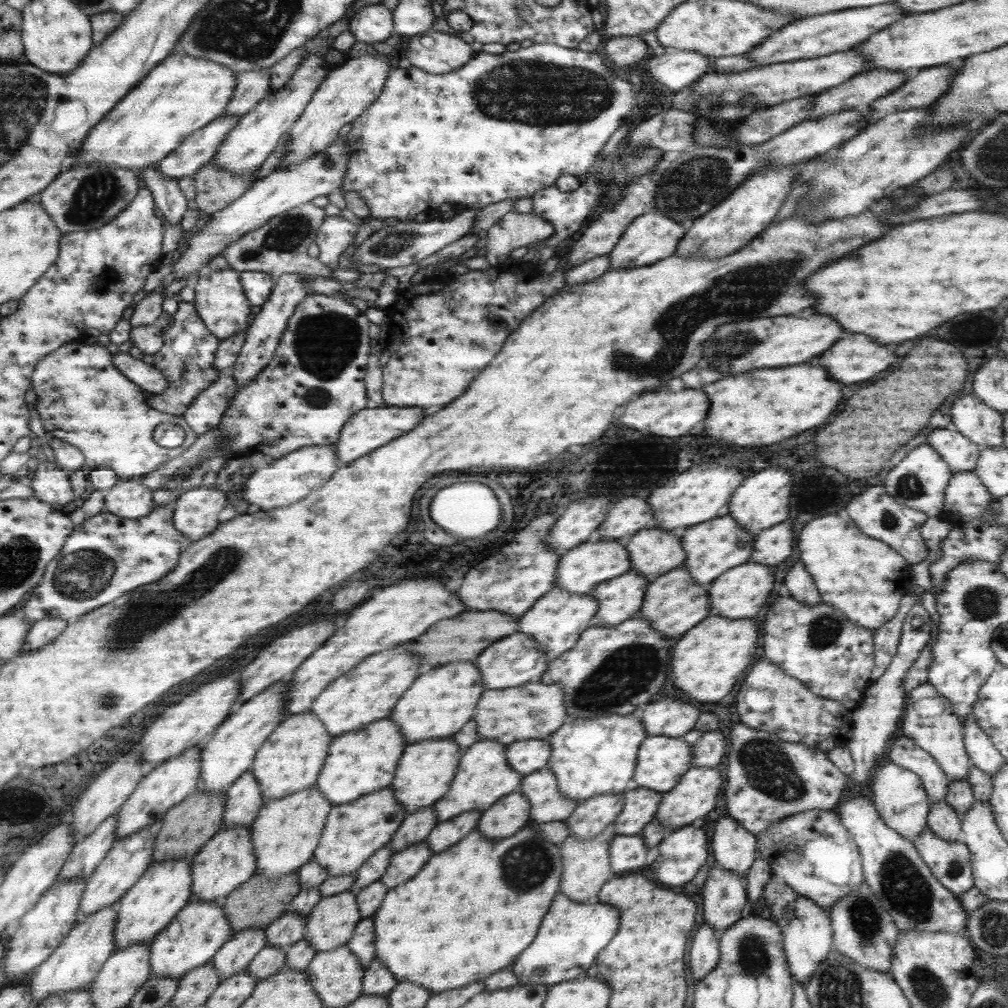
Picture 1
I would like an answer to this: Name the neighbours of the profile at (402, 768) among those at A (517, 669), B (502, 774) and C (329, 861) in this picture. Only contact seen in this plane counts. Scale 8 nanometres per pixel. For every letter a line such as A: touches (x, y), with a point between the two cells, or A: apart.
A: apart
B: touches (451, 779)
C: touches (396, 800)

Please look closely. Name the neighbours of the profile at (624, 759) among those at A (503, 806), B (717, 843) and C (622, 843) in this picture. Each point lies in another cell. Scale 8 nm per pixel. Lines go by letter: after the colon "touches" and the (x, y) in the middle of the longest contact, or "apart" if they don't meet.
A: apart
B: apart
C: apart

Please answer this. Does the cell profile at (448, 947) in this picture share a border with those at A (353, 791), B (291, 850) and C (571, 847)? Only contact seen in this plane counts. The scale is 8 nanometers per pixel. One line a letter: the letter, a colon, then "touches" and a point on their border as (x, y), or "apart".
A: apart
B: apart
C: touches (560, 867)

